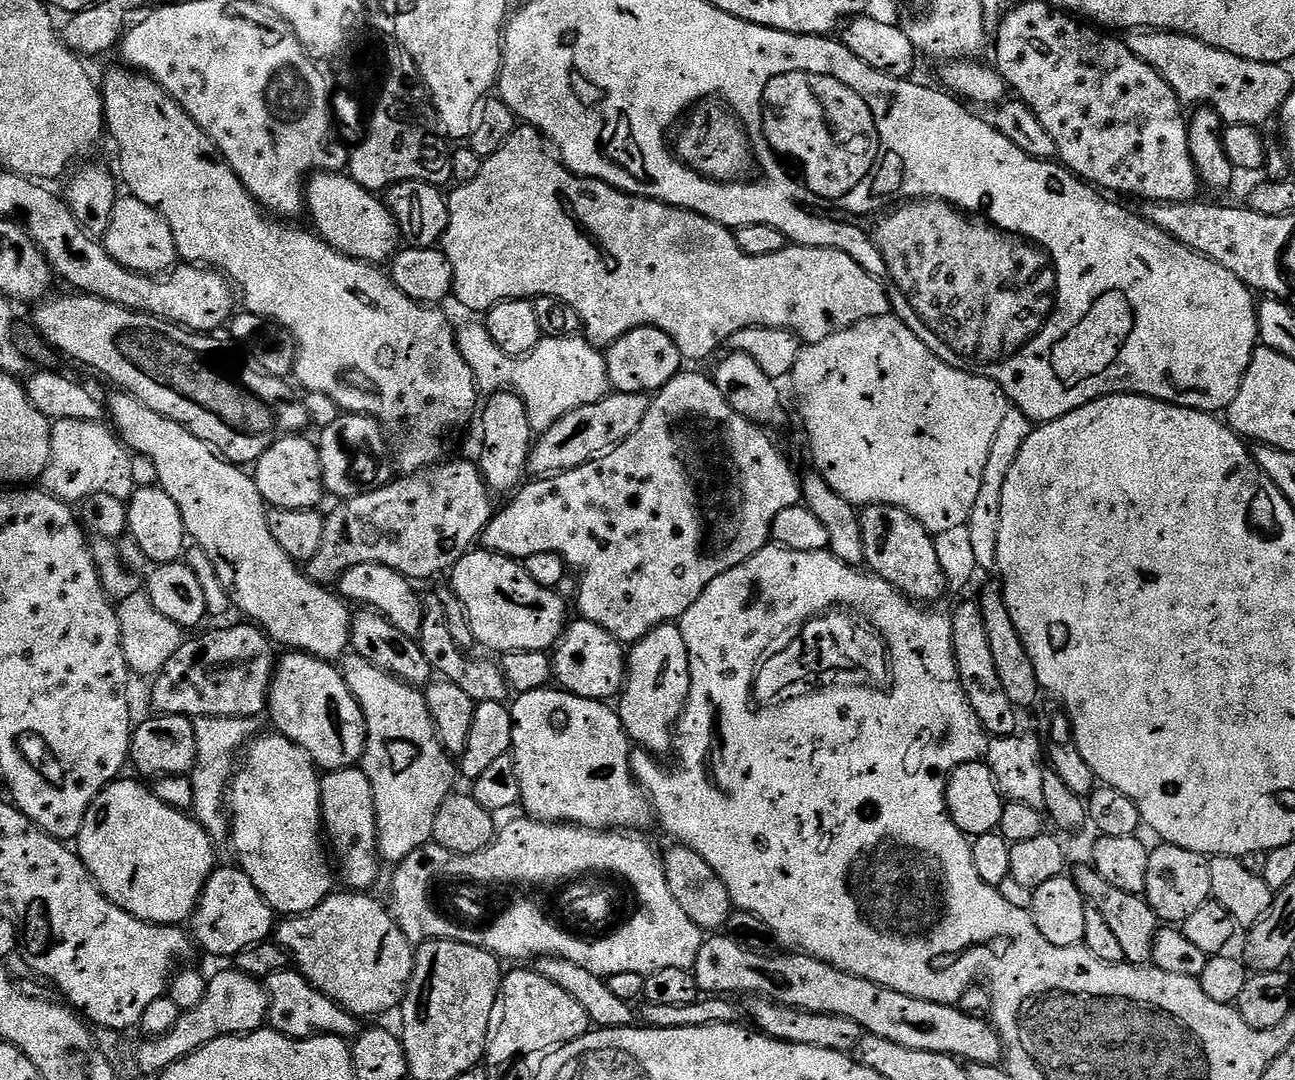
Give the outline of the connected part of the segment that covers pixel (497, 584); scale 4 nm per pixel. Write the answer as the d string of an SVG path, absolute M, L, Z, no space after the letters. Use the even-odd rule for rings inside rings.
M469 550L464 557L458 561L453 568L450 569L450 587L452 592L462 602L462 606L466 606L466 618L470 618L470 630L474 630L474 638L477 645L482 649L489 648L492 652L503 654L505 652L548 652L555 649L557 642L560 640L560 635L564 633L566 627L566 619L564 620L564 608L566 601L562 599L560 593L555 588L547 588L546 586L538 586L538 582L534 582L534 578L530 578L530 574L526 574L523 563L510 556L499 556L496 552L487 550Z

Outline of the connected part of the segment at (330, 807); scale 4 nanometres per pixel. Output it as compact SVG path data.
M353 766L329 772L321 779L320 819L339 879L340 876L344 879L343 887L348 890L372 890L380 876L382 861L376 850L374 790L370 790L370 778L366 778L363 767Z

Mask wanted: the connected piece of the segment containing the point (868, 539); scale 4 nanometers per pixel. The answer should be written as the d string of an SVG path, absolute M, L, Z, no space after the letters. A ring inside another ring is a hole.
M870 504L860 512L860 525L862 526L862 546L864 547L864 564L870 569L873 576L890 582L902 595L913 602L924 606L935 605L935 600L944 596L944 591L950 588L946 574L942 570L942 562L938 562L938 550L933 533L927 532L922 522L915 520L906 510L898 506L885 504Z

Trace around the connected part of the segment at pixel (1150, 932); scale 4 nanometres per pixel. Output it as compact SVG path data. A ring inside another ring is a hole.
M1084 862L1070 872L1074 886L1084 895L1089 908L1098 910L1102 918L1110 925L1111 932L1117 936L1122 945L1122 954L1129 964L1144 966L1152 958L1152 941L1156 938L1158 921L1154 910L1148 905L1143 895L1126 894L1126 890L1118 890L1118 886L1110 886L1102 874L1098 874L1091 863Z

